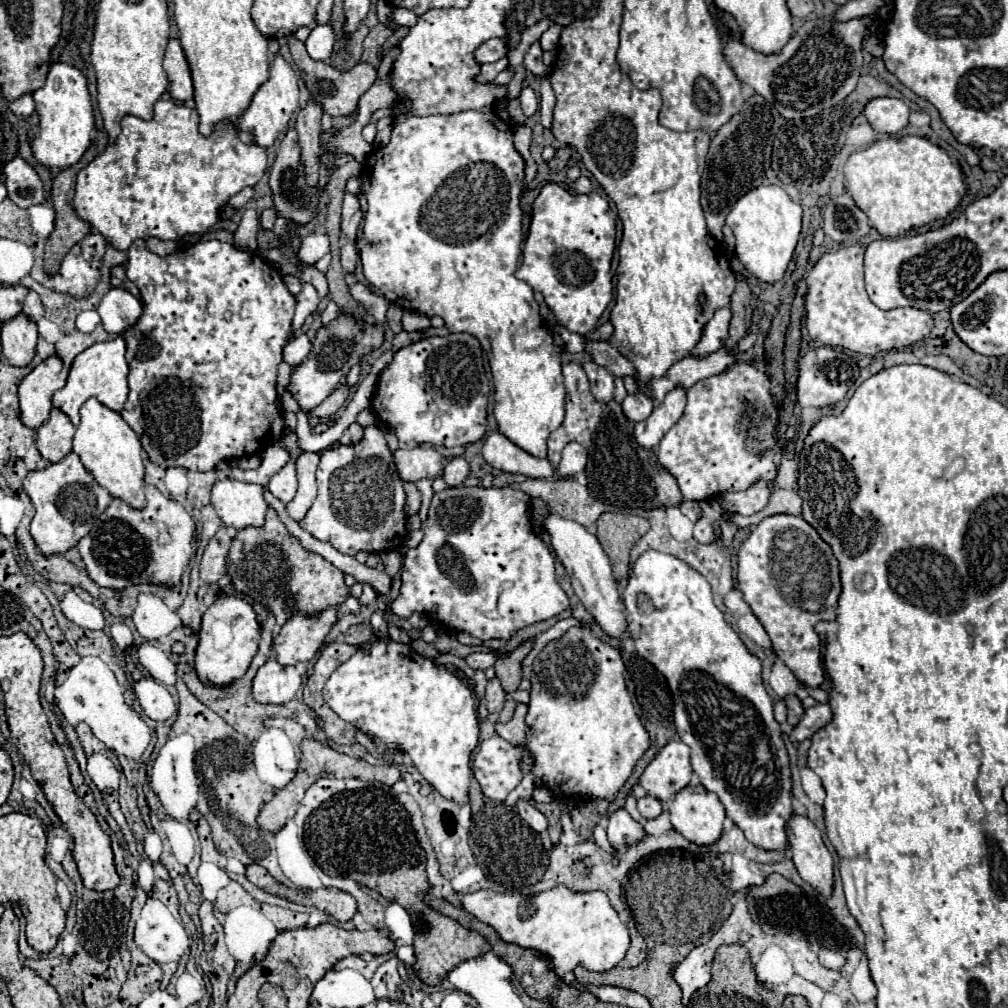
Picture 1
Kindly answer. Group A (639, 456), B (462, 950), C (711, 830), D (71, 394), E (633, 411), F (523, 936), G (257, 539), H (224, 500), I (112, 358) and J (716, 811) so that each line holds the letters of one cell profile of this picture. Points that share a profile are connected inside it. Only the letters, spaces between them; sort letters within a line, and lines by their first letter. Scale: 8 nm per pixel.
A
B
C J
D I
E
F
G
H

